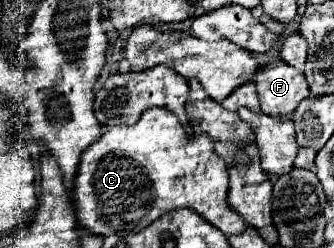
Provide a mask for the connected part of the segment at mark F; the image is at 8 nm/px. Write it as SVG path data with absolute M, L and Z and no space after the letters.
M272 59L262 65L254 77L260 109L268 115L282 115L290 119L294 107L310 95L306 77L282 59Z

